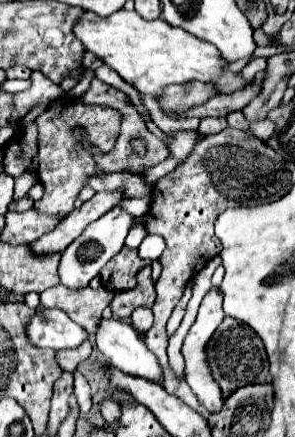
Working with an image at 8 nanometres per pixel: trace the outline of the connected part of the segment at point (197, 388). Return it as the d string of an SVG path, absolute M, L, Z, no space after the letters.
M212 288L212 290L204 296L204 300L202 300L202 304L200 304L200 310L198 310L198 316L196 316L196 322L192 324L188 336L184 338L184 344L182 344L182 356L184 356L184 362L186 362L186 366L184 366L184 378L186 378L188 386L192 388L192 392L198 396L200 404L206 406L210 412L218 412L218 410L222 408L222 404L224 404L222 390L220 390L218 382L214 380L214 376L212 376L212 372L210 372L210 366L208 366L208 362L206 362L206 344L208 344L208 340L212 338L212 334L216 332L216 328L222 324L222 320L224 320L222 296L220 296L218 288Z

